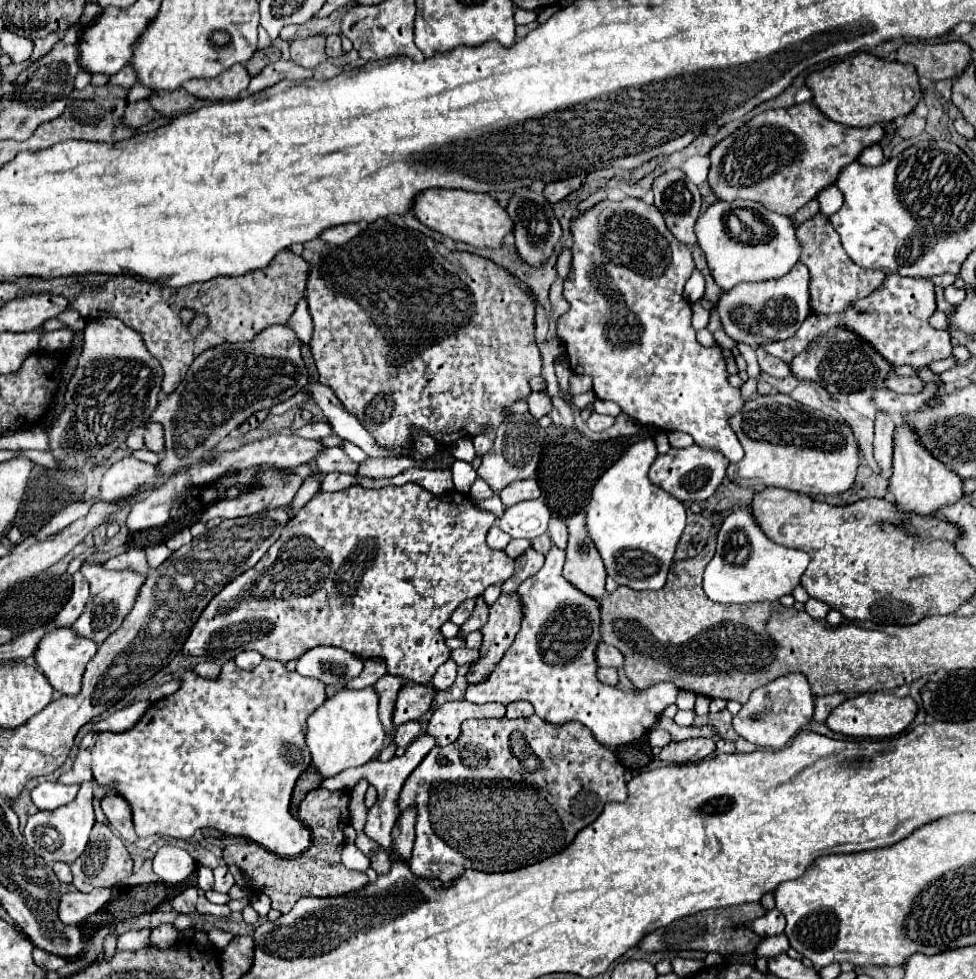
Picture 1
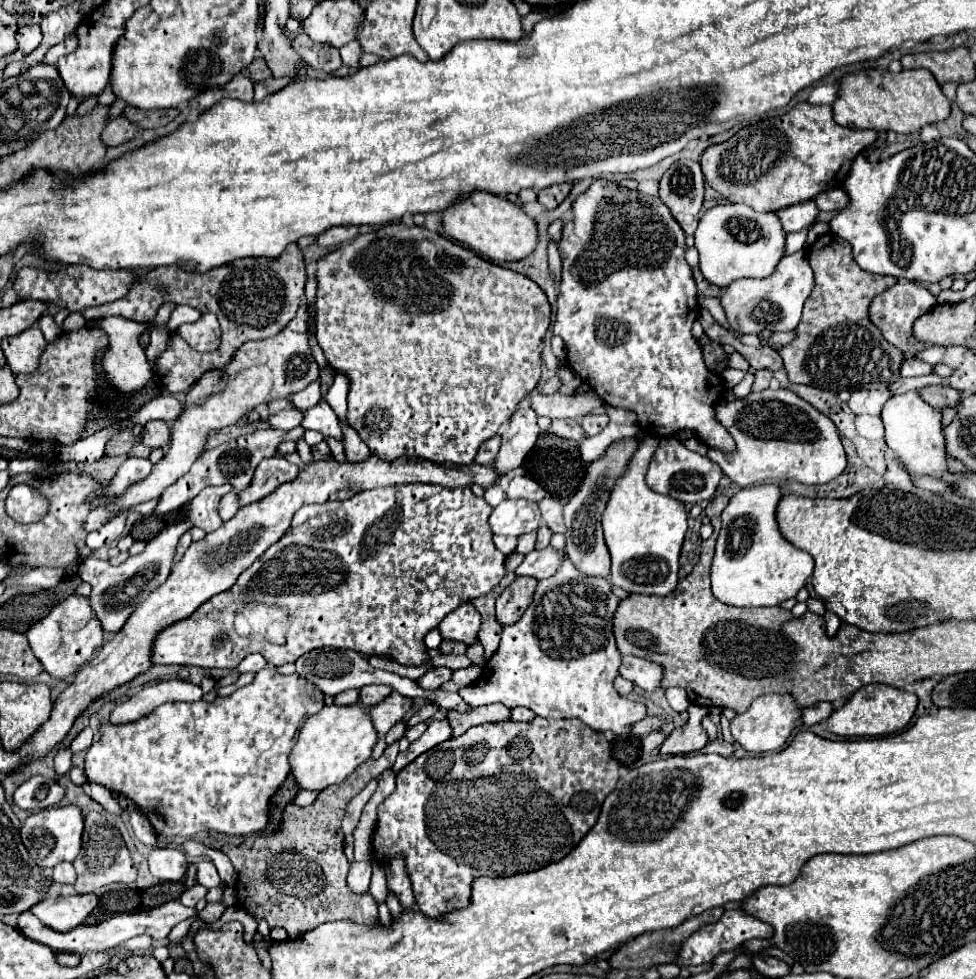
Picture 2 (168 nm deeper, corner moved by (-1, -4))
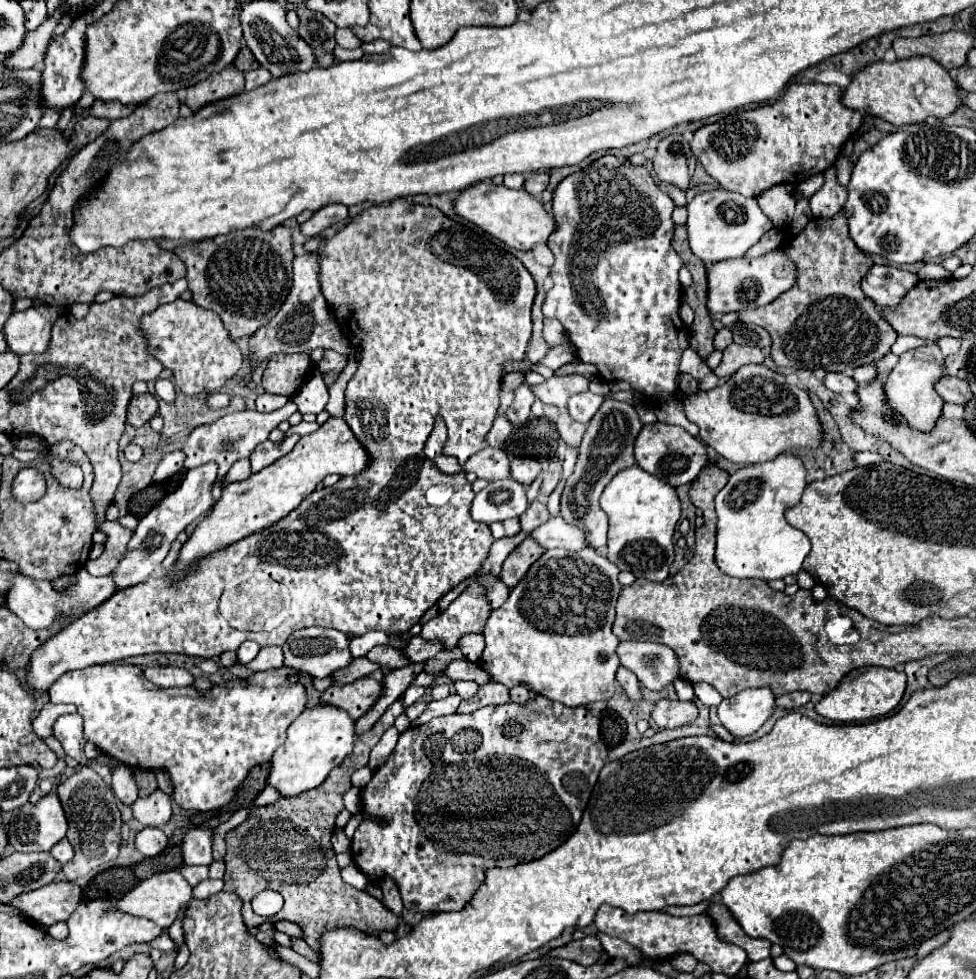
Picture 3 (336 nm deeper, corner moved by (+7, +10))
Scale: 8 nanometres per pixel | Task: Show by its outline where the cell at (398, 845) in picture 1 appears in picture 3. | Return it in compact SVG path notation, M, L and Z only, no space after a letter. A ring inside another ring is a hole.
M384 877L384 879L380 881L380 887L382 887L382 893L384 893L384 905L386 905L392 913L400 915L402 909L404 909L404 905L402 905L402 897L400 897L398 885L392 883L390 877Z

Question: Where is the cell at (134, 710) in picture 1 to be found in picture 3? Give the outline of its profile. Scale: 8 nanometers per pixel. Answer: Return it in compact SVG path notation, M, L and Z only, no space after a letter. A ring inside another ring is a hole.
M78 713L62 715L54 725L54 737L62 743L64 751L82 763L82 747L84 747L84 733L82 733L82 717Z

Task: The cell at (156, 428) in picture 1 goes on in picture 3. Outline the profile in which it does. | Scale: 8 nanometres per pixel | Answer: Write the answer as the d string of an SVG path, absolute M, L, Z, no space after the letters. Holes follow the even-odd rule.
M144 393L140 397L132 397L128 405L128 423L134 427L142 427L150 423L150 419L158 413L158 401L154 395Z

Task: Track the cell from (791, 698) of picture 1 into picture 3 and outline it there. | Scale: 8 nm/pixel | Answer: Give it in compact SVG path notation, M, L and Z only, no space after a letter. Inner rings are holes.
M746 689L718 705L718 719L734 737L740 739L754 735L774 713L774 707L776 697L770 689Z

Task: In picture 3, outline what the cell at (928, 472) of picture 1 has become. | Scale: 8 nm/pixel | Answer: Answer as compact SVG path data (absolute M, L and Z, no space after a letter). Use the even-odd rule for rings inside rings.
M924 345L914 351L906 351L900 355L898 365L892 369L884 383L884 395L886 395L886 407L900 417L902 423L906 423L910 429L920 433L930 433L936 427L938 417L942 415L942 397L934 391L934 381L942 377L942 365L944 359L940 355L940 349L936 345Z

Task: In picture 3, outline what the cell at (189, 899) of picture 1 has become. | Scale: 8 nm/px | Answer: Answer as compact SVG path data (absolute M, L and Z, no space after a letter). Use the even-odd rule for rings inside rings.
M198 865L198 867L182 867L180 869L180 873L182 873L182 877L190 883L190 887L196 887L202 879L206 879L208 877L208 867L202 867L202 865Z

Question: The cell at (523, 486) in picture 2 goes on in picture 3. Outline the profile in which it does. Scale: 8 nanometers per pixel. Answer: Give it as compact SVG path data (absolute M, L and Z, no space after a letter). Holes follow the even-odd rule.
M514 459L510 463L510 477L522 485L530 485L540 475L540 463L536 459Z

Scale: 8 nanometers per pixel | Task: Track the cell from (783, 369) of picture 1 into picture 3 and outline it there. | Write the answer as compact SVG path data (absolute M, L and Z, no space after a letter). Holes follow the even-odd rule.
M738 321L738 323L730 325L730 331L734 333L734 343L738 343L738 345L756 345L764 351L764 355L770 353L770 335L762 327Z

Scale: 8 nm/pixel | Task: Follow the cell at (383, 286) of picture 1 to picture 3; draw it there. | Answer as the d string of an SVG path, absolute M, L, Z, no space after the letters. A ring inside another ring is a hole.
M396 199L388 205L376 205L376 207L362 211L342 231L338 231L334 237L330 237L322 243L322 249L320 249L322 295L332 311L338 311L338 307L352 307L352 321L356 327L352 327L352 331L350 331L350 343L362 353L358 371L354 373L354 377L348 381L348 387L346 387L346 415L344 415L344 421L350 425L352 433L358 437L358 441L362 445L366 445L368 453L372 453L370 465L362 471L362 481L358 481L358 477L342 477L332 487L312 491L308 497L304 497L302 505L296 507L292 513L288 513L280 523L274 523L272 527L268 527L260 533L254 533L254 537L246 537L244 541L230 545L228 549L224 549L224 553L216 553L216 557L208 557L208 561L200 563L200 567L194 575L186 577L180 583L170 583L168 577L158 577L158 579L150 577L148 581L144 581L144 585L136 585L132 589L114 593L108 601L104 601L104 605L98 605L96 609L92 609L92 613L86 613L84 617L76 619L74 623L64 627L60 633L50 637L44 645L40 645L40 649L36 649L36 653L32 655L32 661L28 665L30 687L34 687L38 691L48 691L48 687L66 671L84 669L90 665L110 663L116 659L126 659L126 657L146 655L146 653L182 653L182 655L190 655L190 657L212 659L212 657L220 657L226 651L236 651L246 639L256 641L260 647L284 645L284 641L288 639L288 635L292 631L302 629L302 627L312 627L312 625L332 627L332 629L346 633L348 637L360 637L368 631L384 631L388 635L398 635L398 633L408 631L412 625L416 625L420 621L420 617L452 587L456 587L460 581L464 581L480 571L480 567L486 561L488 551L494 543L494 537L486 523L478 523L470 515L470 505L474 499L472 485L438 485L436 489L428 489L430 481L452 481L454 477L458 477L462 481L464 473L456 473L456 475L440 473L424 457L424 451L420 453L420 445L424 445L428 435L432 433L434 417L442 415L444 423L448 427L448 441L446 441L448 455L456 455L460 459L460 463L464 463L470 455L474 455L476 451L486 447L484 435L490 431L492 421L500 407L498 391L500 391L500 381L504 375L504 363L506 361L522 361L526 357L526 347L528 347L528 341L532 335L530 309L532 309L534 295L536 295L536 283L532 281L532 275L528 273L528 269L514 255L504 251L504 247L496 239L486 237L480 231L470 231L470 229L474 229L474 227L468 227L454 219L448 219L436 207L422 207L422 205L410 203L406 199ZM492 285L500 285L500 291L496 291ZM412 449L416 449L418 455L412 455ZM404 457L406 459L412 457L412 461L420 461L420 465L428 465L428 469L424 469L424 473L420 473L420 465L412 465L412 469L404 469L404 467L400 467L400 465L404 465ZM398 471L412 471L412 477L408 477L408 481L424 485L424 487L408 489L406 487L408 483L404 483L404 481L402 483L396 481L396 485L392 485L391 480L393 477L398 477ZM222 615L224 615L226 625L222 625Z

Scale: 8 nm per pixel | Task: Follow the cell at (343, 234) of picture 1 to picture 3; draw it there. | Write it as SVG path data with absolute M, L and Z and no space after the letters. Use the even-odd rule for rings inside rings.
M328 205L320 211L316 211L300 229L306 237L314 237L318 233L322 233L324 229L332 227L338 221L348 219L348 207L346 205Z

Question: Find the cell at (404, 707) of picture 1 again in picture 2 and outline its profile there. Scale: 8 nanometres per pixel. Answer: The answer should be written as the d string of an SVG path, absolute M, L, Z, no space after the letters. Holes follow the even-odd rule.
M392 691L388 695L388 699L384 699L384 703L378 703L376 707L370 707L370 715L372 715L372 723L376 725L376 731L380 737L384 737L392 725L396 725L402 717L406 717L406 713L410 711L412 701L396 691Z

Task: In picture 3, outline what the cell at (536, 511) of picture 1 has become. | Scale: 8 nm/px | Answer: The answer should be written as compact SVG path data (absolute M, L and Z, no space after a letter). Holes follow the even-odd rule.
M502 479L488 483L488 487L474 497L470 513L474 521L490 525L494 521L520 517L526 511L526 507L528 501L524 485L516 483L514 479Z

